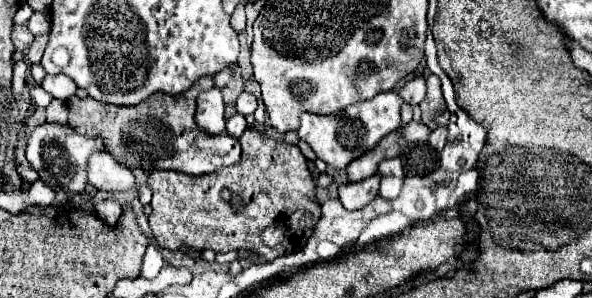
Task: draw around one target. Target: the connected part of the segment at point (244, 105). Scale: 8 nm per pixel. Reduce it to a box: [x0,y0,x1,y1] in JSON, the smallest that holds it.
[236,92,256,116]

